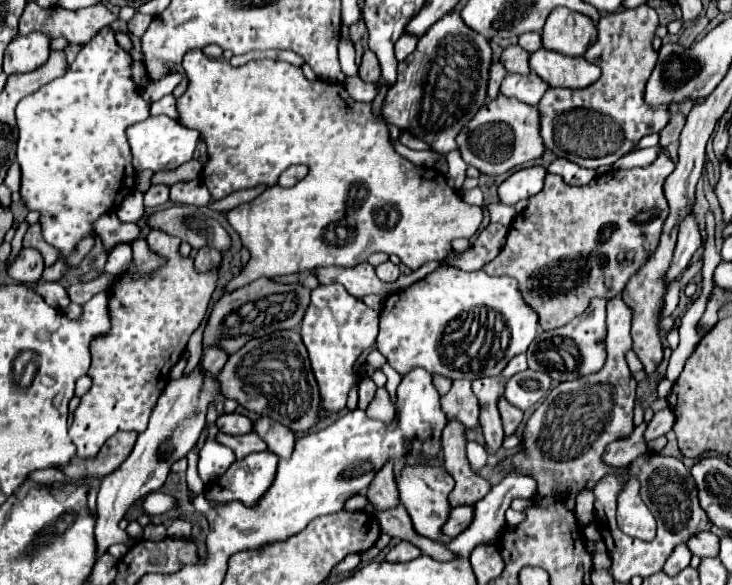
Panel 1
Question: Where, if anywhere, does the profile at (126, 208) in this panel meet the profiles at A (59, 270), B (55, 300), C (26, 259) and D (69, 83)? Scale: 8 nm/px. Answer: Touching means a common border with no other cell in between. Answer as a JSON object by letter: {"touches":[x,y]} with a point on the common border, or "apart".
{"A":"apart","B":"apart","C":"apart","D":{"touches":[124,199]}}

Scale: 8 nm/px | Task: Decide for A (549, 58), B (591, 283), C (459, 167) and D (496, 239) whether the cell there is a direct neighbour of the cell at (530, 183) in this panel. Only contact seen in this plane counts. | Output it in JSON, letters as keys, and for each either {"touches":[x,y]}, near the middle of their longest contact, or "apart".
{"A":"apart","B":{"touches":[541,188]},"C":"apart","D":"apart"}

